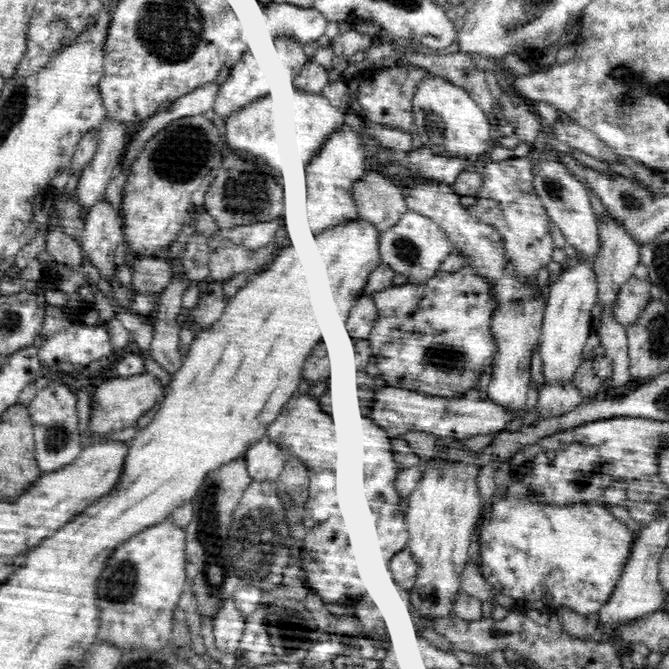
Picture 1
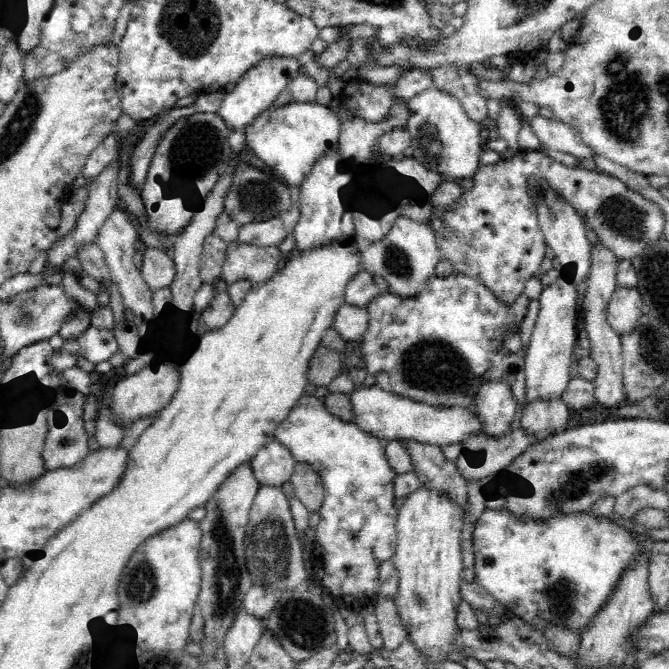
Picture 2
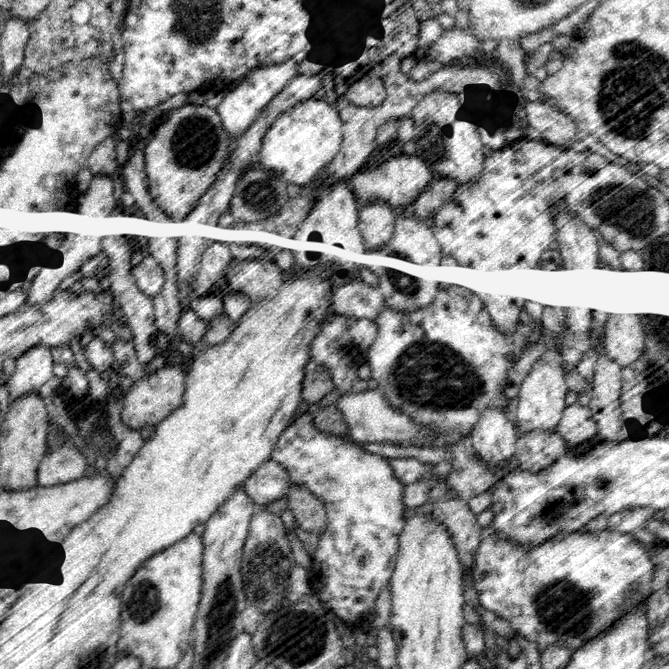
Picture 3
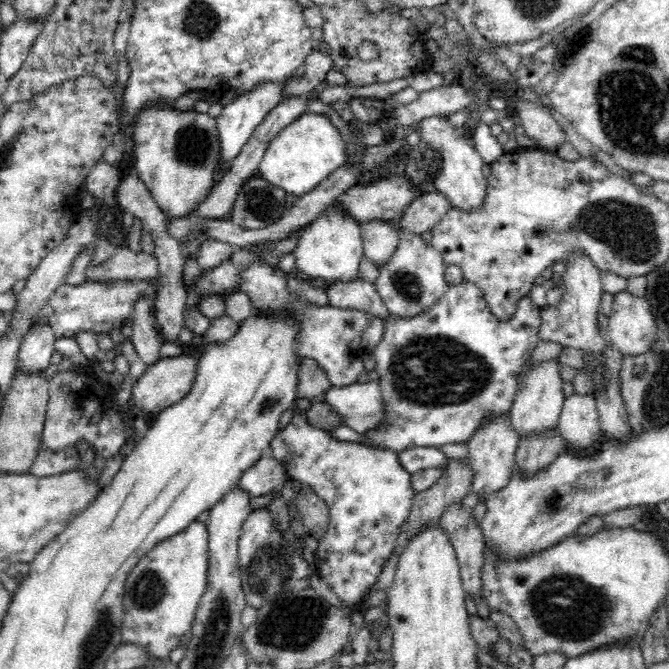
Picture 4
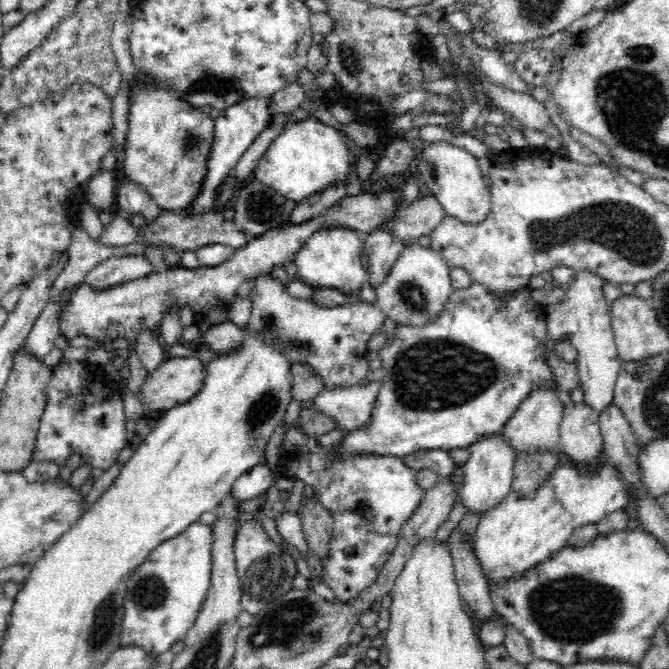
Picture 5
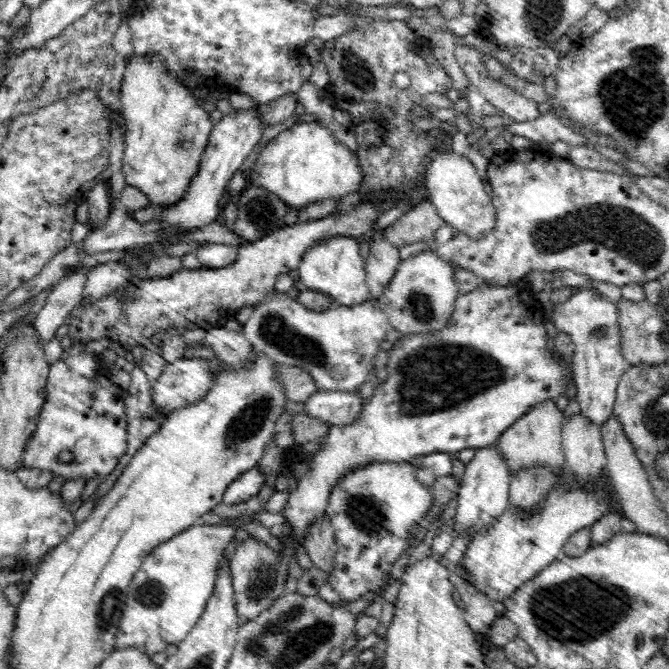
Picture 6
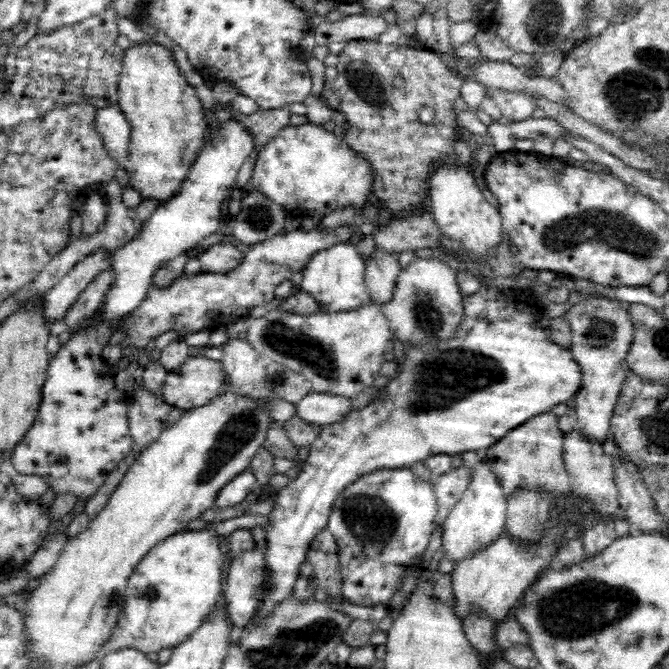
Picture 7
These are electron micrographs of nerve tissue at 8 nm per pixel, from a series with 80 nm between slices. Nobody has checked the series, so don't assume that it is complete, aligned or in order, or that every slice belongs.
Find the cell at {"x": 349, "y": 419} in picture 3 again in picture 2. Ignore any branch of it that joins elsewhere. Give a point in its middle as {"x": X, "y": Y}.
{"x": 375, "y": 411}

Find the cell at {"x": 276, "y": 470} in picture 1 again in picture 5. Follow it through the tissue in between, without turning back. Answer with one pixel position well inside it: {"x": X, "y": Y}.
{"x": 257, "y": 481}

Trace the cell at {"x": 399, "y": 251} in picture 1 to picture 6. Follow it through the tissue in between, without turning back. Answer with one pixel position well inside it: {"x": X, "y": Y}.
{"x": 423, "y": 295}

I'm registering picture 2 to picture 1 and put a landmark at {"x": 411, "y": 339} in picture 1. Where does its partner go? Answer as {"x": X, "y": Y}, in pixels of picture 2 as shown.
{"x": 398, "y": 343}

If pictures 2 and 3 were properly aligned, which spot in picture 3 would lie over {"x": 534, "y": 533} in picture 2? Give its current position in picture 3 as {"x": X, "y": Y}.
{"x": 533, "y": 542}

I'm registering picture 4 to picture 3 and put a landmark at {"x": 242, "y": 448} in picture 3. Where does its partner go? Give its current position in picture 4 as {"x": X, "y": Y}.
{"x": 243, "y": 435}

